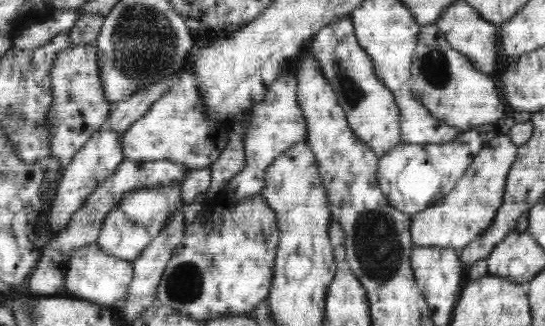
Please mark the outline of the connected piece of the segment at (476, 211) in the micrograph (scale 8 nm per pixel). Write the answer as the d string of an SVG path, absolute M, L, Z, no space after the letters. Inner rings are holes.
M498 133L488 142L479 154L475 155L471 166L457 181L453 190L444 196L437 204L428 206L425 210L412 216L410 229L414 246L439 246L453 248L459 252L475 241L494 222L495 215L503 204L503 192L507 174L511 164L515 162L518 147L511 141L509 135Z

